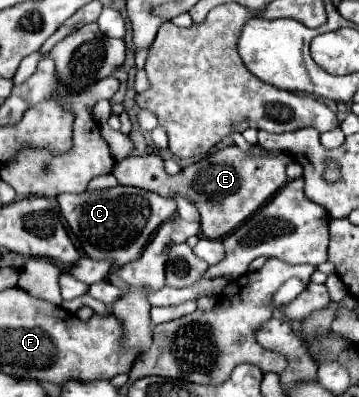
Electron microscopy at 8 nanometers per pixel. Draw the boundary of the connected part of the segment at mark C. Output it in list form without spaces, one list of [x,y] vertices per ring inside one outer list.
[[[122,185],[106,191],[84,191],[78,195],[62,193],[58,195],[58,205],[70,225],[70,231],[76,233],[82,251],[90,259],[112,261],[112,269],[108,271],[106,281],[122,291],[128,291],[130,285],[124,279],[118,279],[118,267],[138,259],[154,229],[164,221],[172,219],[176,213],[176,201],[164,199],[152,191]]]

